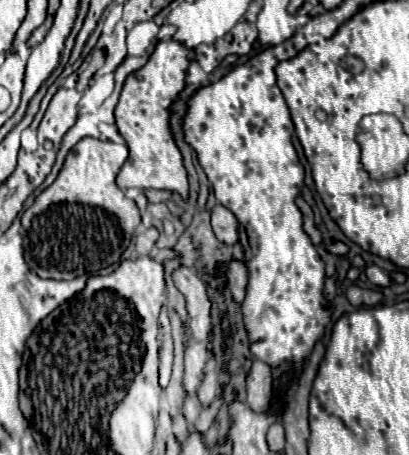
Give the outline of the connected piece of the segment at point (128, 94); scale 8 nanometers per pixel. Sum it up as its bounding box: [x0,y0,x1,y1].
[115,39,189,193]

